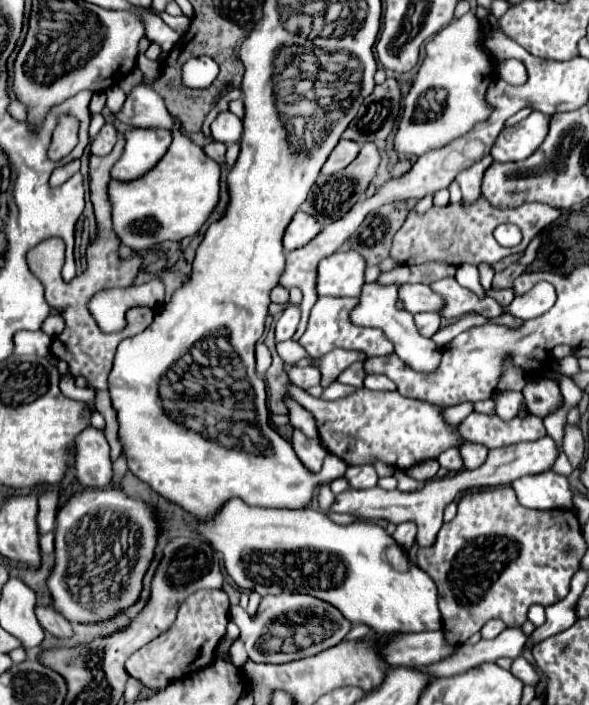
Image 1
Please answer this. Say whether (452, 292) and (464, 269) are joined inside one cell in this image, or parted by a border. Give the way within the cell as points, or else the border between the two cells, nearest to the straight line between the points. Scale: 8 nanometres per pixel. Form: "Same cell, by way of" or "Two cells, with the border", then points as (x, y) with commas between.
Two cells, with the border (454, 277), (461, 286), (468, 288), (480, 298), (487, 295)

